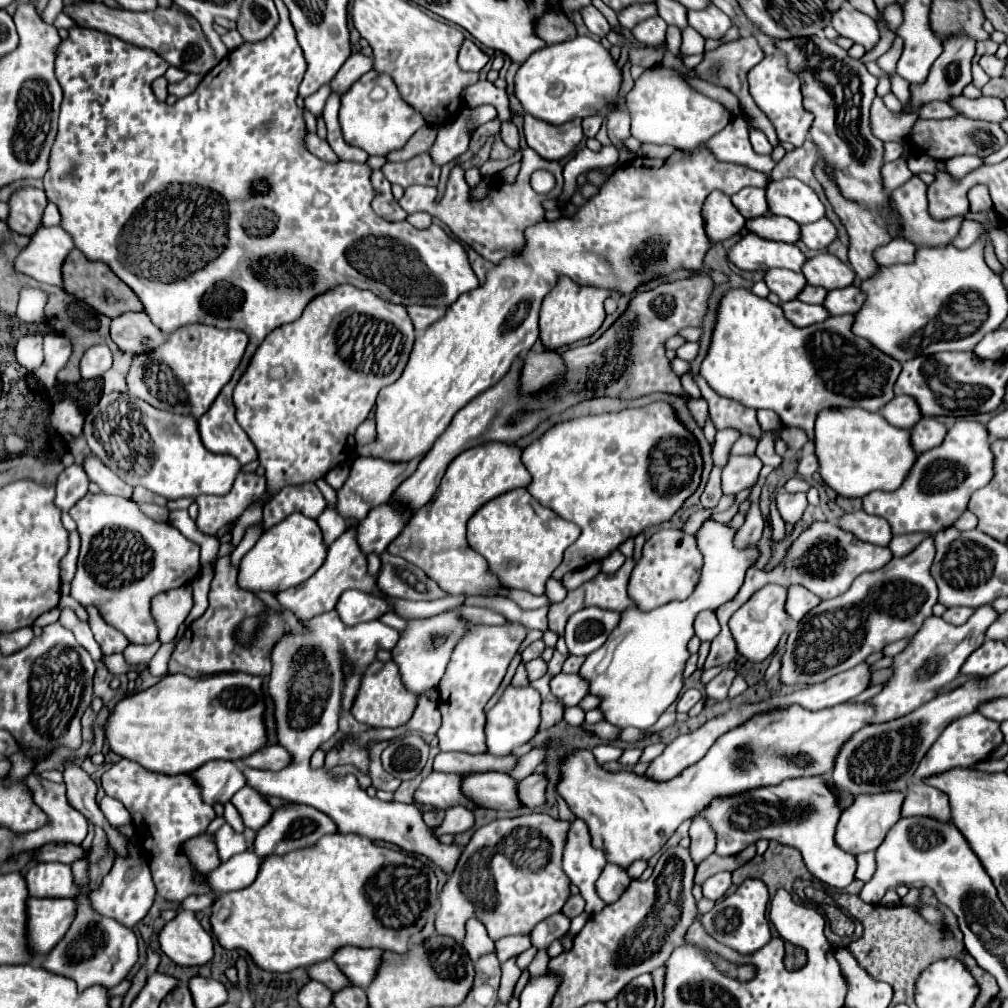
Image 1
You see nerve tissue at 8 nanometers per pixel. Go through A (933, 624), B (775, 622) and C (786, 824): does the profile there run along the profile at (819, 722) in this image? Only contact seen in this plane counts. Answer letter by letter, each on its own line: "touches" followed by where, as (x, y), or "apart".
A: touches (870, 712)
B: apart
C: touches (764, 786)

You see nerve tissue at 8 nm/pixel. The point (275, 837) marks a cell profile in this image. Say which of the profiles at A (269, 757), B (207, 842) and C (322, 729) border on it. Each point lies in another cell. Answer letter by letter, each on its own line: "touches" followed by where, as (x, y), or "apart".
A: apart
B: apart
C: touches (319, 810)

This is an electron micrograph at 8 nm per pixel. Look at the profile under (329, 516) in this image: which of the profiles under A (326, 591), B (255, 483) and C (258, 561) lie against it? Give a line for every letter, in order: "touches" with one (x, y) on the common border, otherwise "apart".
A: touches (339, 535)
B: apart
C: touches (321, 533)

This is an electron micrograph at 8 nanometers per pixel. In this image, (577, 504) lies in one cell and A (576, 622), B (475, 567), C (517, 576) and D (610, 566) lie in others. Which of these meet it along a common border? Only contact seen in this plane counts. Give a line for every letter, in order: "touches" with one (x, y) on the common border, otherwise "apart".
A: apart
B: touches (525, 468)
C: touches (561, 518)
D: touches (608, 554)

